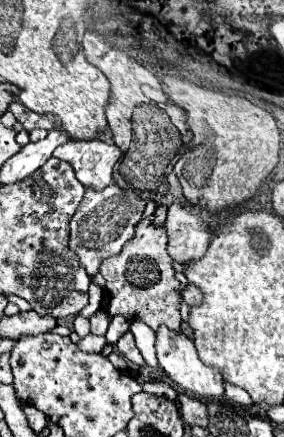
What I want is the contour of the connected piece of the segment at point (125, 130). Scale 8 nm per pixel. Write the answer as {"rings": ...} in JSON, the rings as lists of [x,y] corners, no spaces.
{"rings":[[[86,33],[84,41],[84,55],[88,59],[88,63],[92,63],[94,67],[98,67],[110,81],[110,101],[106,105],[106,119],[108,119],[108,127],[112,131],[112,139],[114,143],[122,149],[122,153],[128,151],[130,141],[132,141],[132,111],[136,105],[142,103],[150,103],[150,99],[142,93],[142,85],[150,85],[154,89],[162,89],[160,81],[156,75],[152,75],[146,67],[142,67],[140,63],[136,63],[132,57],[128,57],[124,51],[110,47],[100,35],[96,33]]]}

